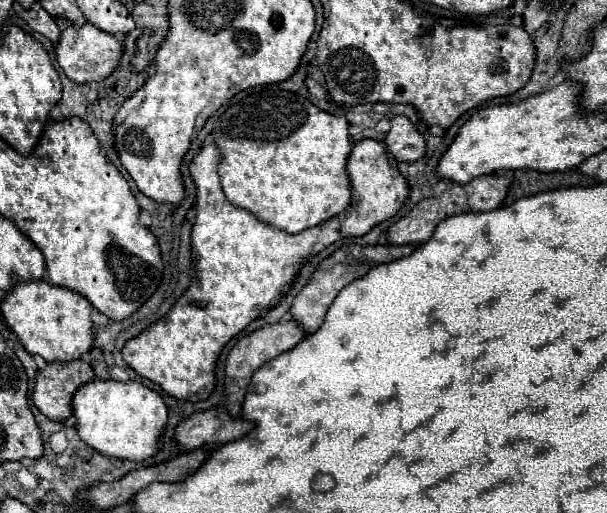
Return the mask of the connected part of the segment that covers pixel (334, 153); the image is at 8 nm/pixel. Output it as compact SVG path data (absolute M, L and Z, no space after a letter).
M261 88L251 92L227 108L211 132L215 146L221 152L217 172L227 200L233 206L251 212L257 220L289 234L303 232L327 218L341 214L351 202L349 178L345 172L345 160L351 152L347 128L349 122L345 118L323 112L307 98L293 92L279 88Z

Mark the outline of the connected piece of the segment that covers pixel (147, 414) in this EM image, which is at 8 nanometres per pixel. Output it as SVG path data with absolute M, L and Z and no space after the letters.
M91 380L83 384L71 402L75 430L79 438L93 450L119 460L145 460L155 454L157 438L167 422L167 406L161 396L141 382Z

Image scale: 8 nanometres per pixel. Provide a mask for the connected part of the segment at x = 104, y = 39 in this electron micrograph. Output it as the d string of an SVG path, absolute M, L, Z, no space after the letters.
M59 18L59 20L57 20L57 26L61 28L61 36L59 36L57 44L55 44L55 54L57 54L57 62L59 62L59 66L63 68L63 72L67 74L67 78L71 78L71 80L75 80L75 82L79 82L79 84L89 84L89 82L101 80L103 76L109 76L109 74L117 68L123 46L121 46L121 42L119 42L115 36L111 36L109 32L101 32L99 28L93 28L93 24L89 24L89 22L85 22L85 24L81 26L81 24L75 24L75 22L71 22L71 20Z

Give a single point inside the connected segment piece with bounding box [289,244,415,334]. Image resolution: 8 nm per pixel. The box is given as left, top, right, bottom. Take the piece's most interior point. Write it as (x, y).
(351, 261)

